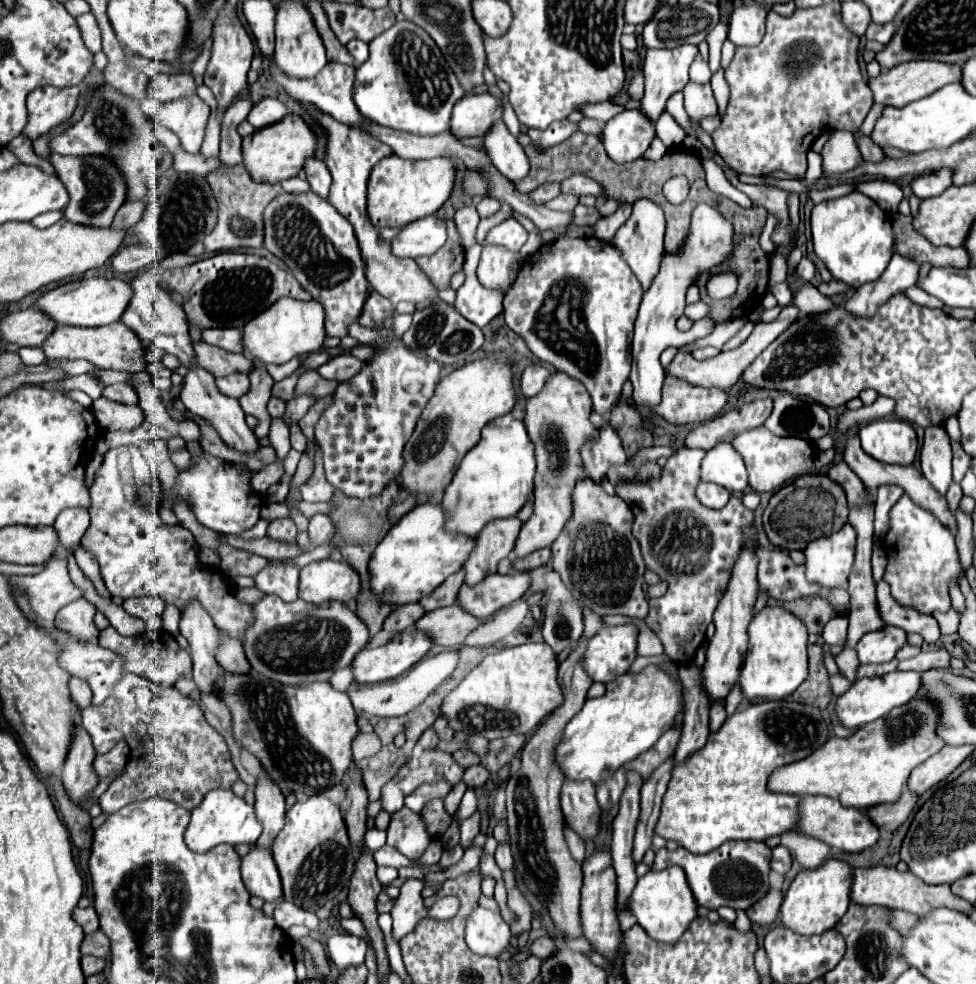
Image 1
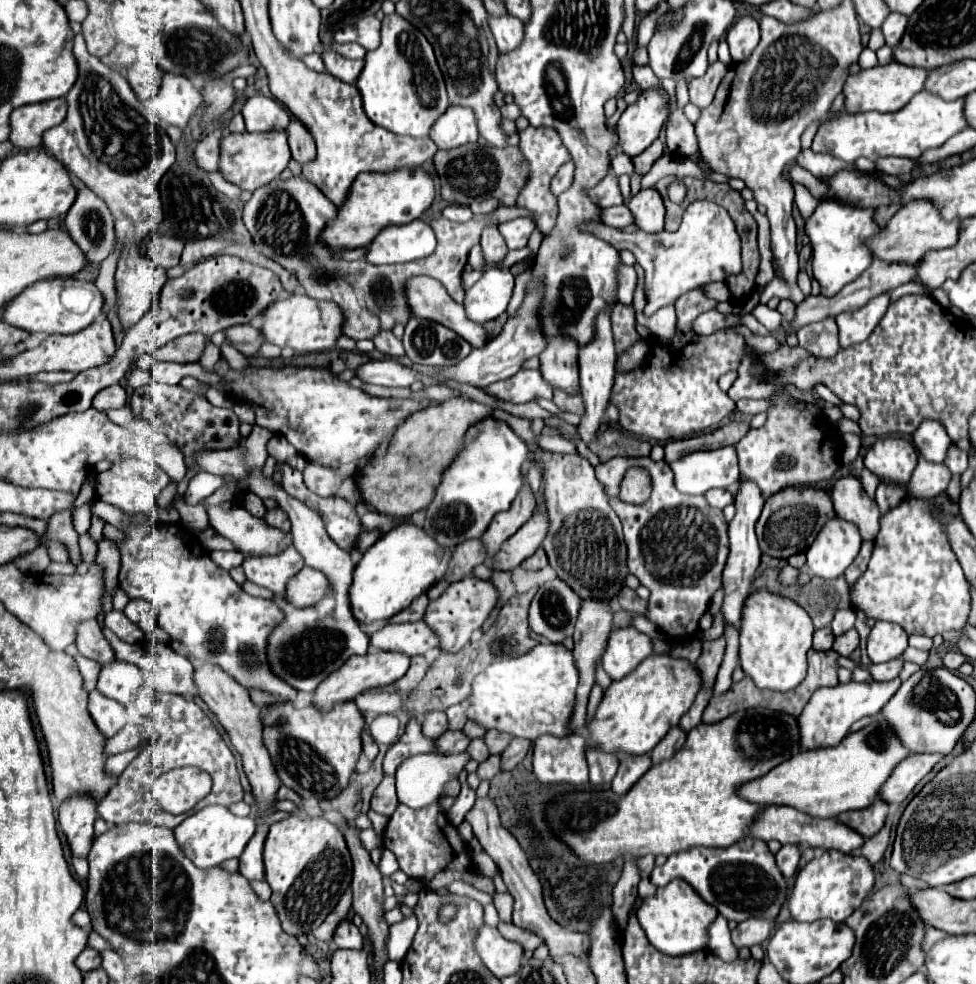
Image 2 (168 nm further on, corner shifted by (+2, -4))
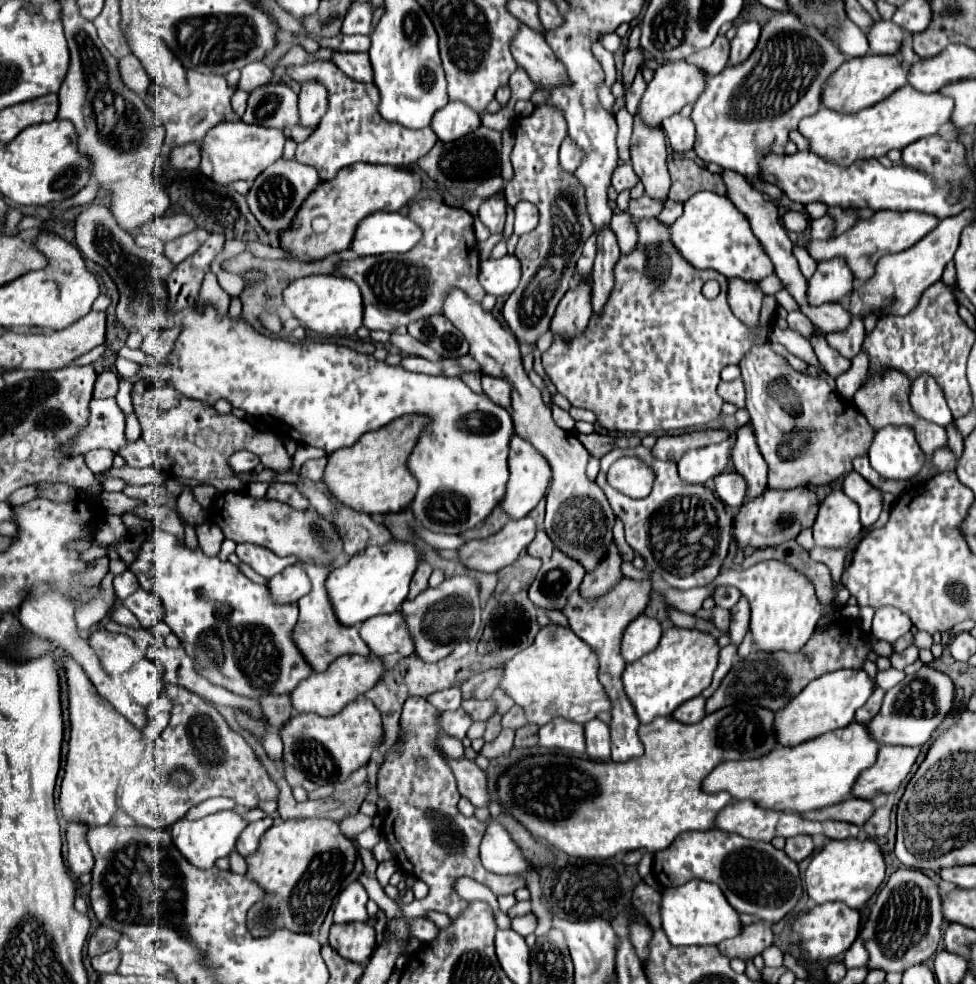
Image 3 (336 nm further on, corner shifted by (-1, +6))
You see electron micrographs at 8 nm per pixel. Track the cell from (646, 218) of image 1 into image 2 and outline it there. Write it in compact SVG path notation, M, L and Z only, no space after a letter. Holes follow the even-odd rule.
M654 188L640 190L636 196L632 196L628 208L634 212L640 230L650 234L664 230L664 202L658 190Z

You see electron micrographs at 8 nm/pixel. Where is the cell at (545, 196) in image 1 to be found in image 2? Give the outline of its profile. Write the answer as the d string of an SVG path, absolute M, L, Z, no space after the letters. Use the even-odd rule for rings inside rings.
M566 162L552 178L552 192L560 196L564 190L568 190L572 184L572 176L574 176L574 162Z

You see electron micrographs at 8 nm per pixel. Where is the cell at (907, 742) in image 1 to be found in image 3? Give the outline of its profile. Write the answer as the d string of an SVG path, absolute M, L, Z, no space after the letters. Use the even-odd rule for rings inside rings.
M851 722L837 732L829 732L829 736L817 736L817 740L807 740L797 746L781 746L769 752L769 756L757 760L741 760L741 762L725 762L719 764L705 778L705 792L729 792L735 800L753 800L755 804L765 804L765 808L777 808L781 812L809 812L825 806L839 804L847 800L853 792L853 784L861 776L863 770L871 768L877 762L879 744L869 736L865 724Z

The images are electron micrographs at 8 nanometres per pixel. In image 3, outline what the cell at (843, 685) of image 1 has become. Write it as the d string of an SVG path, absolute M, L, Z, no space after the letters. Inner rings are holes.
M889 668L889 670L879 670L875 680L877 680L877 686L879 686L879 688L889 690L889 688L893 688L895 684L899 684L903 678L905 678L905 672L899 672L899 670L895 670L895 668Z

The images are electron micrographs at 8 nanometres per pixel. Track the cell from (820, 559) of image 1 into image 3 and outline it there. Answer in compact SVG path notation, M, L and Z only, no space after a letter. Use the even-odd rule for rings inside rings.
M841 490L829 494L819 508L813 524L815 544L821 548L847 548L863 526L859 520L859 506L849 500Z

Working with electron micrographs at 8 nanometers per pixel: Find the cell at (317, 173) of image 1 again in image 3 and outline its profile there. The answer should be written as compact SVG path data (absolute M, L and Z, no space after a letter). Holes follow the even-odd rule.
M309 82L299 92L299 124L305 128L317 128L321 116L327 112L325 88Z

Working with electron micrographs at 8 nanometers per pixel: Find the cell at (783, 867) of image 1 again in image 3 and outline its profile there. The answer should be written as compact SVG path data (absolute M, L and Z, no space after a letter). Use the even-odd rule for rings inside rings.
M793 836L793 838L787 838L785 852L795 862L805 860L813 852L813 840L811 840L811 836Z

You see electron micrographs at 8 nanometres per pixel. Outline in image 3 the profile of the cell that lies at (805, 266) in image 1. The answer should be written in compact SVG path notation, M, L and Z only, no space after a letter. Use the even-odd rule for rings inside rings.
M829 216L811 222L811 240L829 240L829 232L833 232L833 224L829 224Z

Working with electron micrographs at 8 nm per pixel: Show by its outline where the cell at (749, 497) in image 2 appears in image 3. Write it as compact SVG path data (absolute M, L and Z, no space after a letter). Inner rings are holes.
M743 426L737 432L733 464L747 482L747 500L753 500L767 490L767 464L757 452L757 444L753 444L753 432L749 432L749 426Z

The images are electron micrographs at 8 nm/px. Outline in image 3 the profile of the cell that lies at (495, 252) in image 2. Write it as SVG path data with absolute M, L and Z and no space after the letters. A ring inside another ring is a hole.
M491 196L479 208L479 218L491 230L491 234L501 234L505 226L505 200L503 196Z

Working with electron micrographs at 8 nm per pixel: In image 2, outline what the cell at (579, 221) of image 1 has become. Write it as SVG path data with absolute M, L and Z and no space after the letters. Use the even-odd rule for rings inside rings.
M612 206L612 208L604 208L602 210L602 222L606 226L614 226L614 228L624 228L634 224L634 214L630 214L628 206Z

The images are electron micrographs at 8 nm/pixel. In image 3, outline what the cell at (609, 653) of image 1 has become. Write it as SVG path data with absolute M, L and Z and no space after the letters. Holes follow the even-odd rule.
M645 614L637 616L623 632L621 640L621 656L627 664L639 660L647 652L651 652L661 640L661 624L655 618Z

